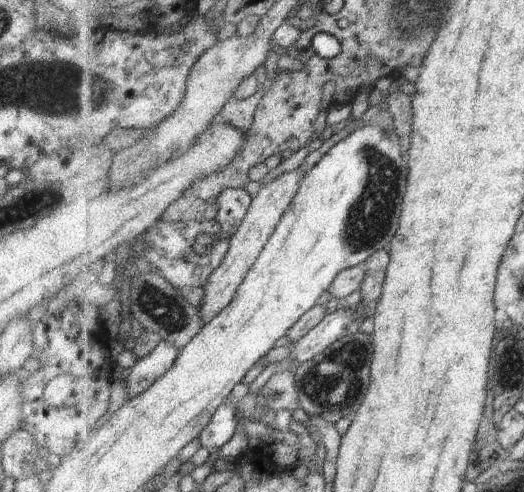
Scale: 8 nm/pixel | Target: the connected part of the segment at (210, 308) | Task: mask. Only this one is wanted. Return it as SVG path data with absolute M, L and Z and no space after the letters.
M297 169L285 172L273 181L268 182L253 197L244 220L229 239L229 251L224 257L223 263L212 273L208 282L203 286L201 305L198 306L198 310L205 325L212 322L232 302L236 291L243 283L244 277L259 259L264 247L267 246L267 242L275 234L279 222L283 219L288 208L291 207L304 174L306 173L301 173Z

